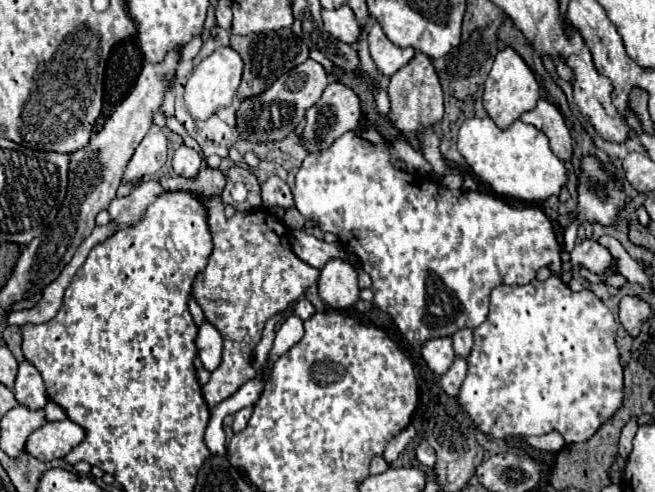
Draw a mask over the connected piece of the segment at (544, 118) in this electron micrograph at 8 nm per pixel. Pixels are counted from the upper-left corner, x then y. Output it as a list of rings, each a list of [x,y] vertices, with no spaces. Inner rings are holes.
[[[541,98],[537,102],[537,106],[531,112],[525,112],[519,120],[533,124],[541,132],[545,132],[549,142],[551,142],[551,150],[557,158],[561,158],[563,162],[567,162],[571,158],[573,140],[571,140],[569,128],[565,126],[565,120],[563,120],[563,116],[555,104]]]

